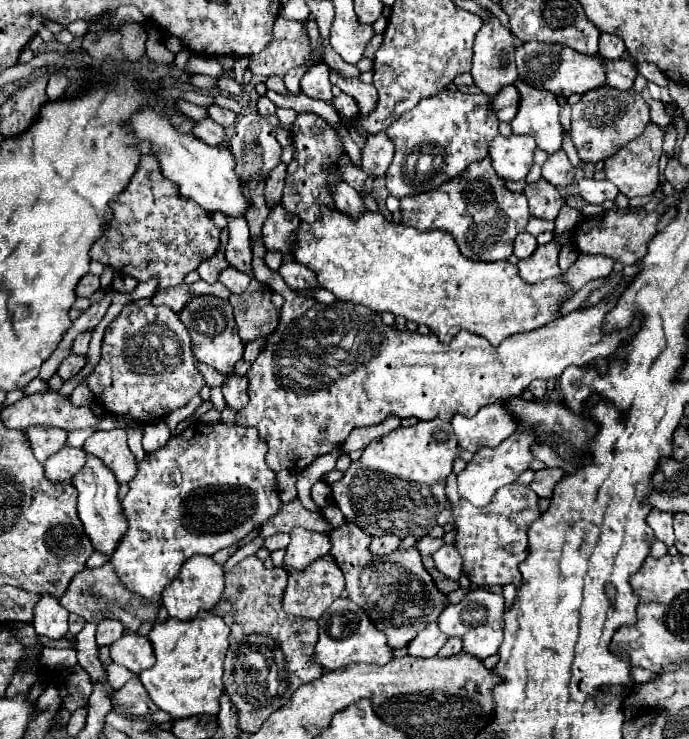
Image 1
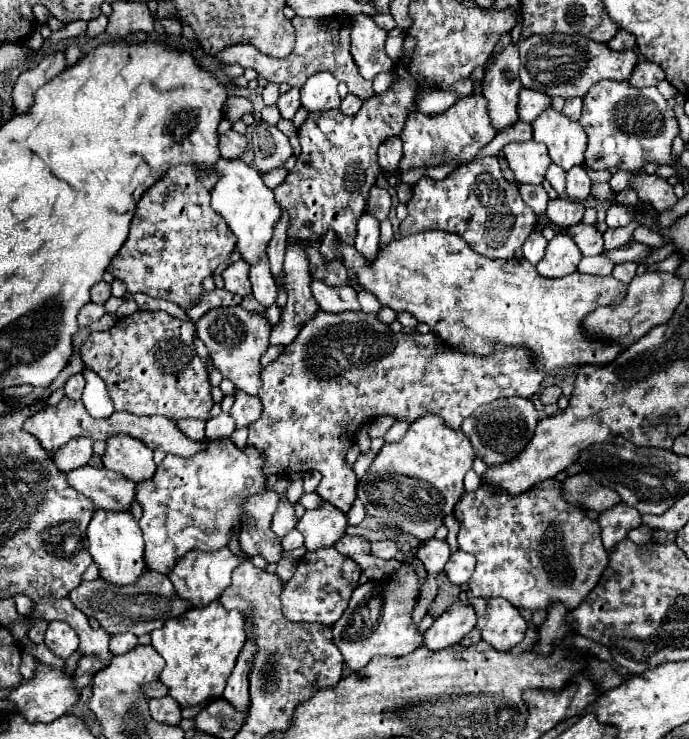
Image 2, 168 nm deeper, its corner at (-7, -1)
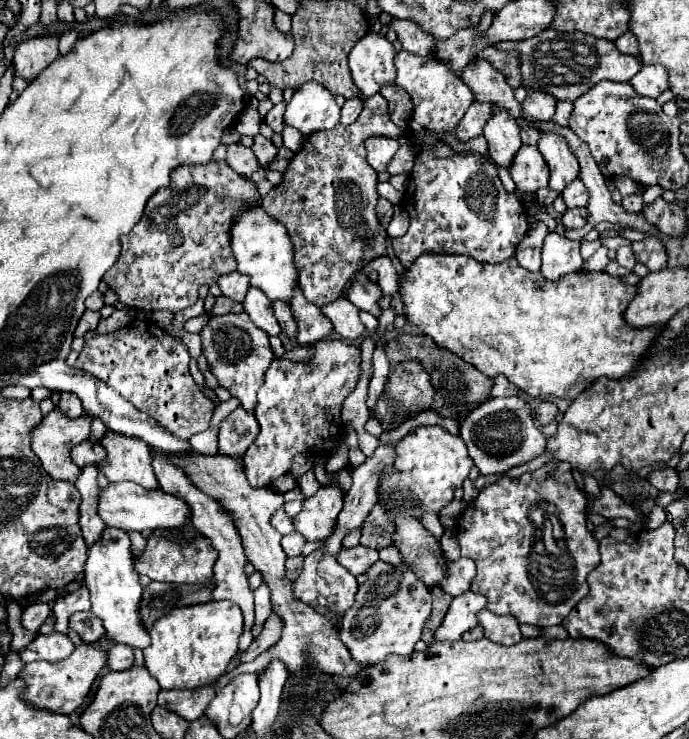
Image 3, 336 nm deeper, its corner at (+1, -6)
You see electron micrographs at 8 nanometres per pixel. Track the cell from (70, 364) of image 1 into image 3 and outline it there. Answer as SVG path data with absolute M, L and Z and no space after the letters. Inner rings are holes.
M62 392L60 402L58 402L58 410L64 412L68 418L78 418L84 414L84 408L80 406L80 400L76 394L70 392Z

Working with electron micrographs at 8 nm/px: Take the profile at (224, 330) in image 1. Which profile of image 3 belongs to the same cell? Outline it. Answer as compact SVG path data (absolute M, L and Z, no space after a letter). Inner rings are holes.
M246 312L242 314L226 314L214 316L208 326L200 332L202 336L202 350L208 358L208 366L216 376L218 384L224 386L232 396L242 402L246 412L254 412L256 408L256 392L264 382L264 372L268 370L274 354L270 350L268 334L256 328Z

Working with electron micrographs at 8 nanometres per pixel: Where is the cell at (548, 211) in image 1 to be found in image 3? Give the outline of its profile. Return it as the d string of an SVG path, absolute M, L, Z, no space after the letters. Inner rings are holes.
M572 208L562 216L562 224L566 228L582 228L588 222L588 210L586 208Z

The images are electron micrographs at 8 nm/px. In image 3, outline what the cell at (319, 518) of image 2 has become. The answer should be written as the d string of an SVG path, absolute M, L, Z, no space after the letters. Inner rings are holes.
M322 486L314 496L304 500L300 514L294 518L296 530L308 542L328 538L336 526L342 504L344 492L338 486Z

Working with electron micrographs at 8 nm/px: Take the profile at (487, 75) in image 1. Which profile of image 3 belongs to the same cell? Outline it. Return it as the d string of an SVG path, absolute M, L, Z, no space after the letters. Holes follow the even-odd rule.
M500 108L494 110L492 118L484 126L484 138L488 142L490 158L500 168L508 168L512 164L512 158L522 146L518 122L506 110Z

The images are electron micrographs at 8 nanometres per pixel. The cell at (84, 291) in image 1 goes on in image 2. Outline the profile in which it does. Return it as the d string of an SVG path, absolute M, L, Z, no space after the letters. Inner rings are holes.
M98 281L98 283L92 287L90 295L92 295L92 303L104 303L104 301L110 297L110 283Z

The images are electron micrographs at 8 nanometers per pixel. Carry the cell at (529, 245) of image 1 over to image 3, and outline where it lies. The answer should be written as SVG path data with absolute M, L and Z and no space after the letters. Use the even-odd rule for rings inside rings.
M526 248L526 250L520 250L516 252L516 260L522 268L530 270L530 272L540 272L540 266L542 266L542 260L540 260L540 250L534 250L534 248Z

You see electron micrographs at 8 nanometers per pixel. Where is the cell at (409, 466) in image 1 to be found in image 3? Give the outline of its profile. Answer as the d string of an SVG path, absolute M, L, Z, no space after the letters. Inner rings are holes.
M442 426L414 428L398 442L396 450L398 456L394 466L400 472L386 476L378 488L380 502L384 502L384 508L392 514L412 514L420 518L426 510L438 512L442 506L452 502L456 488L462 486L474 466L464 440L450 434Z

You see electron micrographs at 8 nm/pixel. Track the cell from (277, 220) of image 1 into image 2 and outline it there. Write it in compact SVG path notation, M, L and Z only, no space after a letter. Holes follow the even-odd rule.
M288 241L286 243L286 257L284 257L284 287L288 293L288 303L282 309L280 321L272 325L270 331L270 345L288 345L298 335L298 329L318 311L318 303L310 293L310 273L308 273L308 253L304 253L304 245L308 241Z

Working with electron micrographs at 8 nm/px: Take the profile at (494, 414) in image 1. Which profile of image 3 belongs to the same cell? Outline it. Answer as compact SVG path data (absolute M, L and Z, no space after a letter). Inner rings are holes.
M520 396L492 398L484 402L466 420L462 420L460 436L482 474L504 474L512 466L524 464L546 450L546 436L534 424L532 410Z

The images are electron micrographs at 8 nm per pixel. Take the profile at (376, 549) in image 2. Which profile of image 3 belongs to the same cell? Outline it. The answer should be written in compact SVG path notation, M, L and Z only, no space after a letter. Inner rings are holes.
M354 546L354 548L340 548L338 554L338 562L348 568L354 576L364 574L372 564L378 562L378 552L374 548L366 548L366 546Z

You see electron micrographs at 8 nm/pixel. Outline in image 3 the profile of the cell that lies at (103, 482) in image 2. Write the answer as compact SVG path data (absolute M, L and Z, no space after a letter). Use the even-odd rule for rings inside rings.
M118 482L110 484L106 490L100 490L100 504L98 514L110 528L120 528L124 532L138 530L138 532L152 532L156 528L182 528L192 518L192 510L182 498L166 494L164 490L148 490L136 482Z

